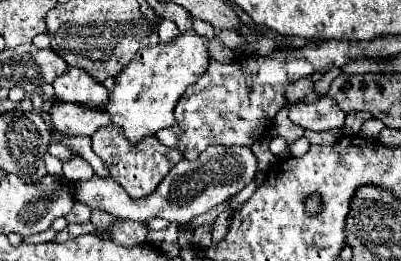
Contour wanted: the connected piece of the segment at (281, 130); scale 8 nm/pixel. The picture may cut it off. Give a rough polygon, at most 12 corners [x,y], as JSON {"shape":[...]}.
{"shape":[[289,104],[275,116],[271,132],[291,142],[305,130],[289,122]]}

